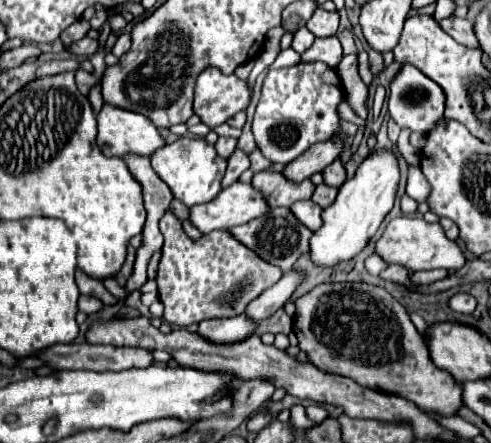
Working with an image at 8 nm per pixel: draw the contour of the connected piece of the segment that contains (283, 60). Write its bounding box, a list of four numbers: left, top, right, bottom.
[269,48,301,70]

